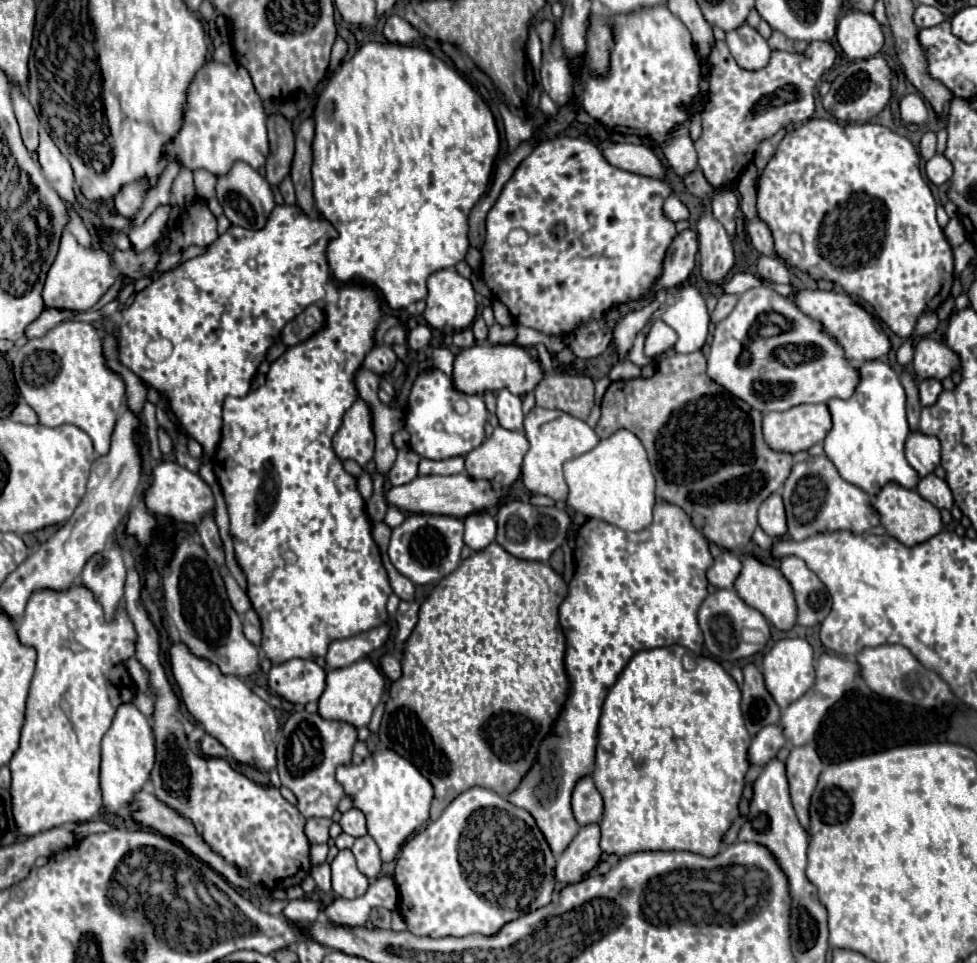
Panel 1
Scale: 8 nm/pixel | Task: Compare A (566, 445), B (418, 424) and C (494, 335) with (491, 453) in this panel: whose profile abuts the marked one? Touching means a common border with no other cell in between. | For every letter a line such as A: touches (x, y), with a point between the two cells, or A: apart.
A: touches (525, 452)
B: touches (476, 447)
C: apart

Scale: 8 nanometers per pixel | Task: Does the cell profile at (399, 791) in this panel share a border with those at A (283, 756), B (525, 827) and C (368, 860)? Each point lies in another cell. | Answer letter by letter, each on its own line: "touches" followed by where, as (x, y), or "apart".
A: touches (337, 779)
B: touches (410, 838)
C: touches (377, 845)

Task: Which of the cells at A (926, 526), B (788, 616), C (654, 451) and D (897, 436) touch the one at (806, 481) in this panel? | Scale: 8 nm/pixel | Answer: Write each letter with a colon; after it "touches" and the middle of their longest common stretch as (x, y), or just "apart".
A: touches (875, 512)
B: apart
C: touches (787, 476)
D: touches (846, 479)

